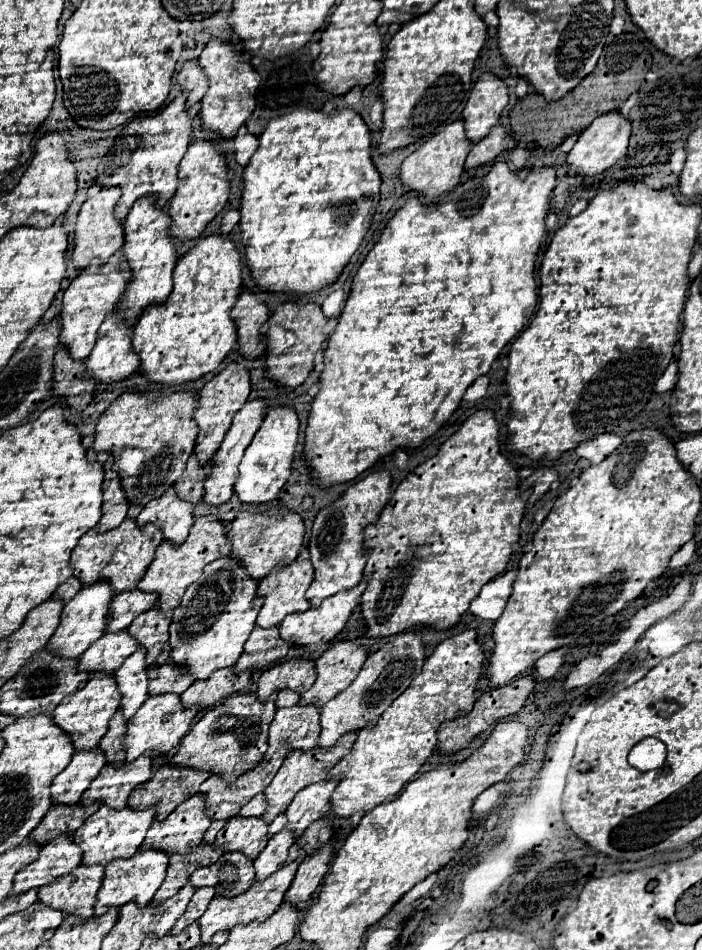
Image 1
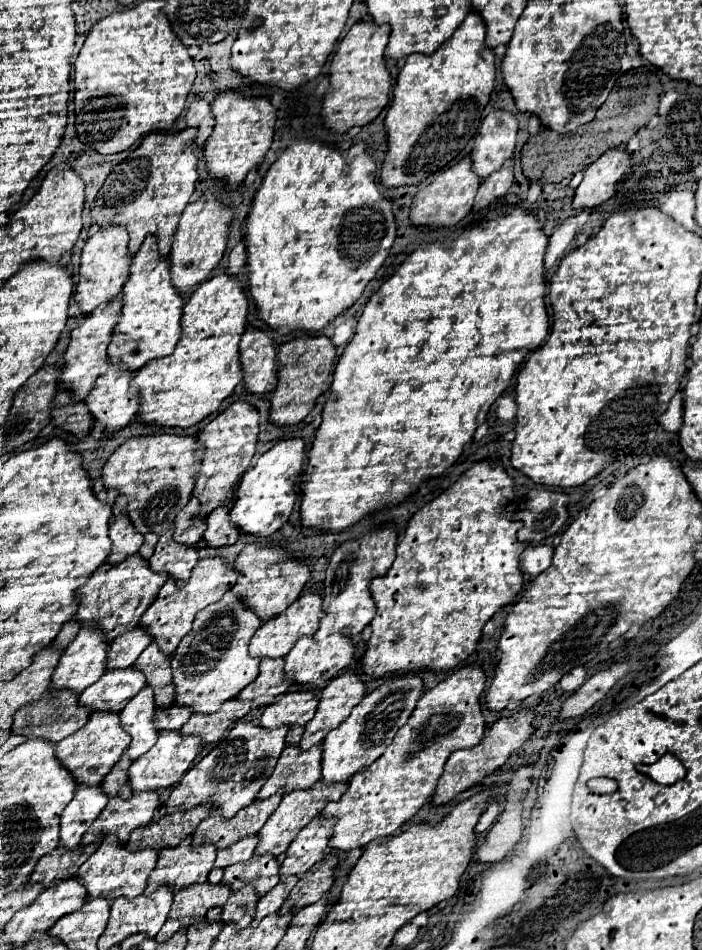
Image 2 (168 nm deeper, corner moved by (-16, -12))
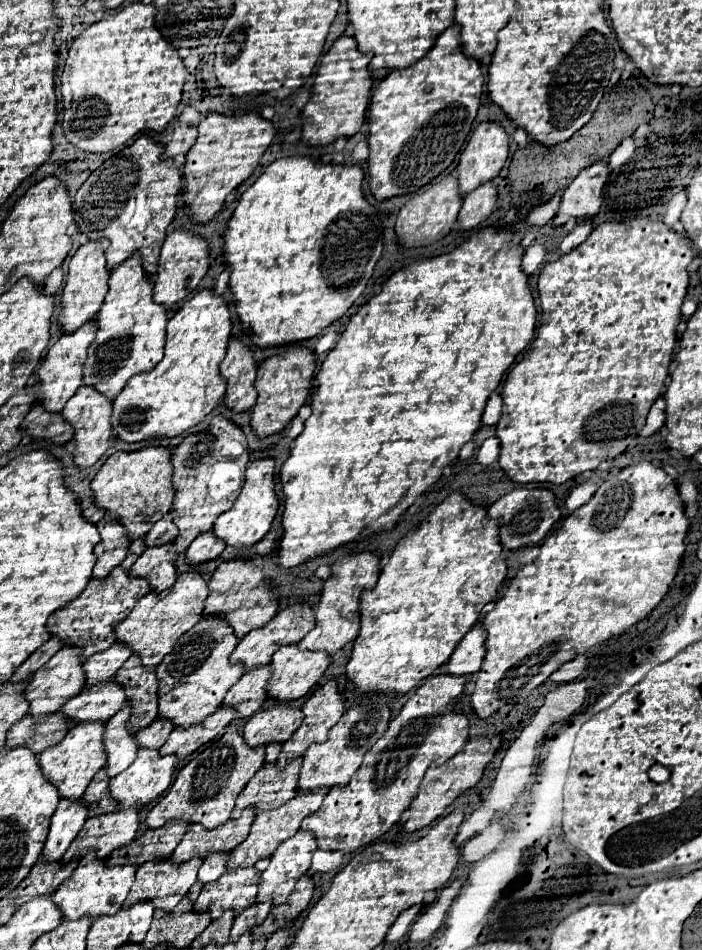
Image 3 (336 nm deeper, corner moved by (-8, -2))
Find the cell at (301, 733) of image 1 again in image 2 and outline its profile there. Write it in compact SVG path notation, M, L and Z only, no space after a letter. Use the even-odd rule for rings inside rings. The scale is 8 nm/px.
M286 744L280 760L260 790L258 798L268 798L280 788L288 794L298 788L310 788L322 776L322 744L302 750L300 744Z

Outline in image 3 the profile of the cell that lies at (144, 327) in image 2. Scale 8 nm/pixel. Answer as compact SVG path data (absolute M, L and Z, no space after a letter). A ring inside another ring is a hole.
M138 254L112 270L108 294L96 316L98 332L84 362L84 386L92 386L112 402L132 376L150 372L164 356L166 314L166 306L152 302L152 280L144 276Z

